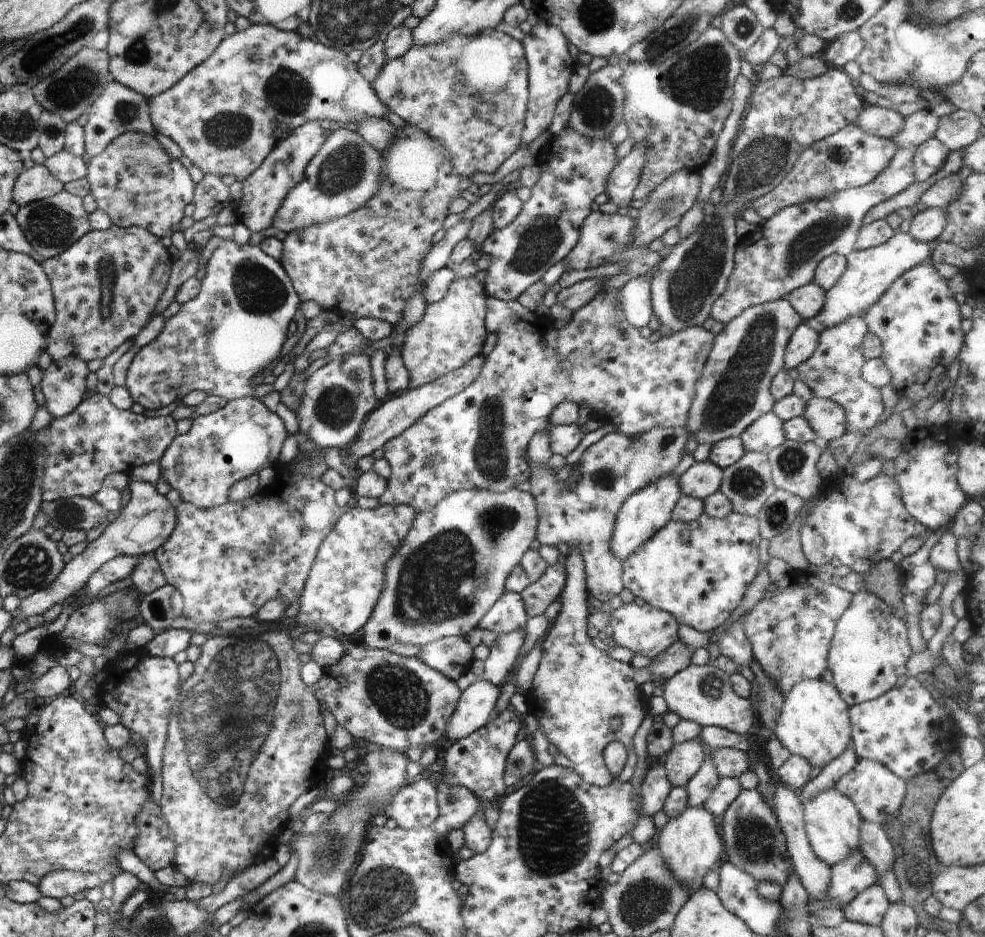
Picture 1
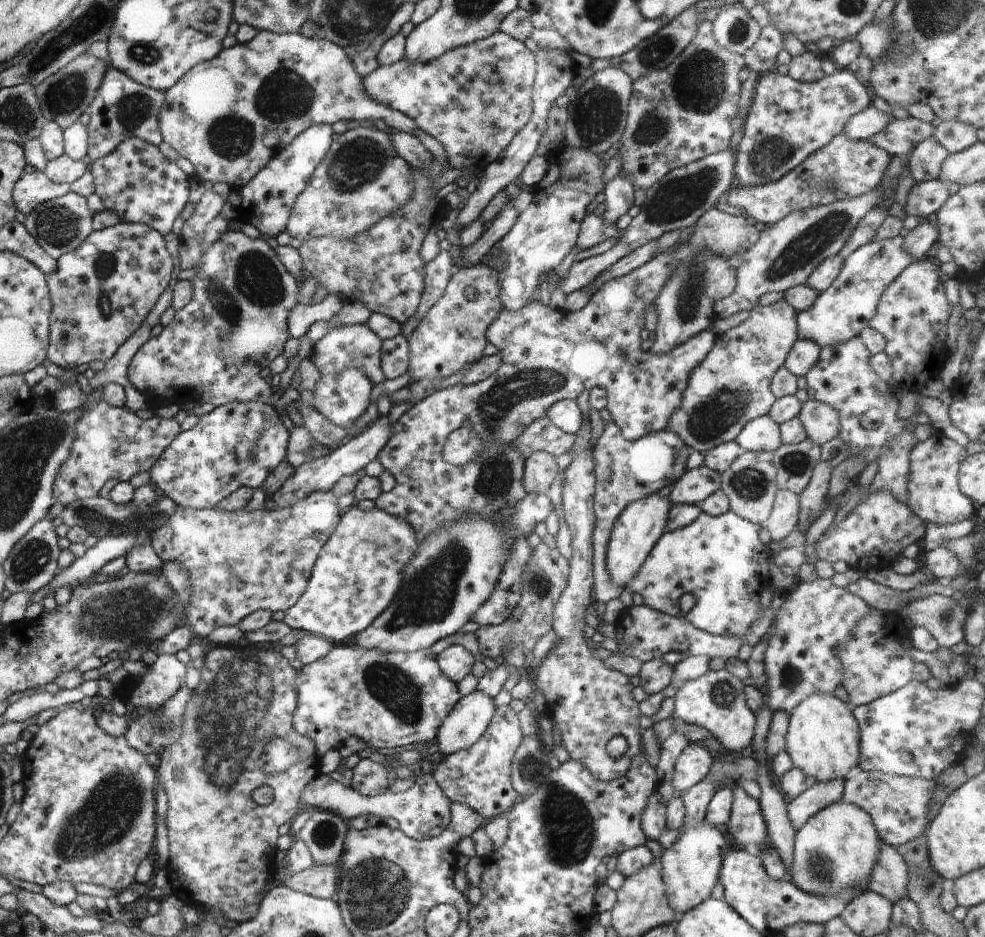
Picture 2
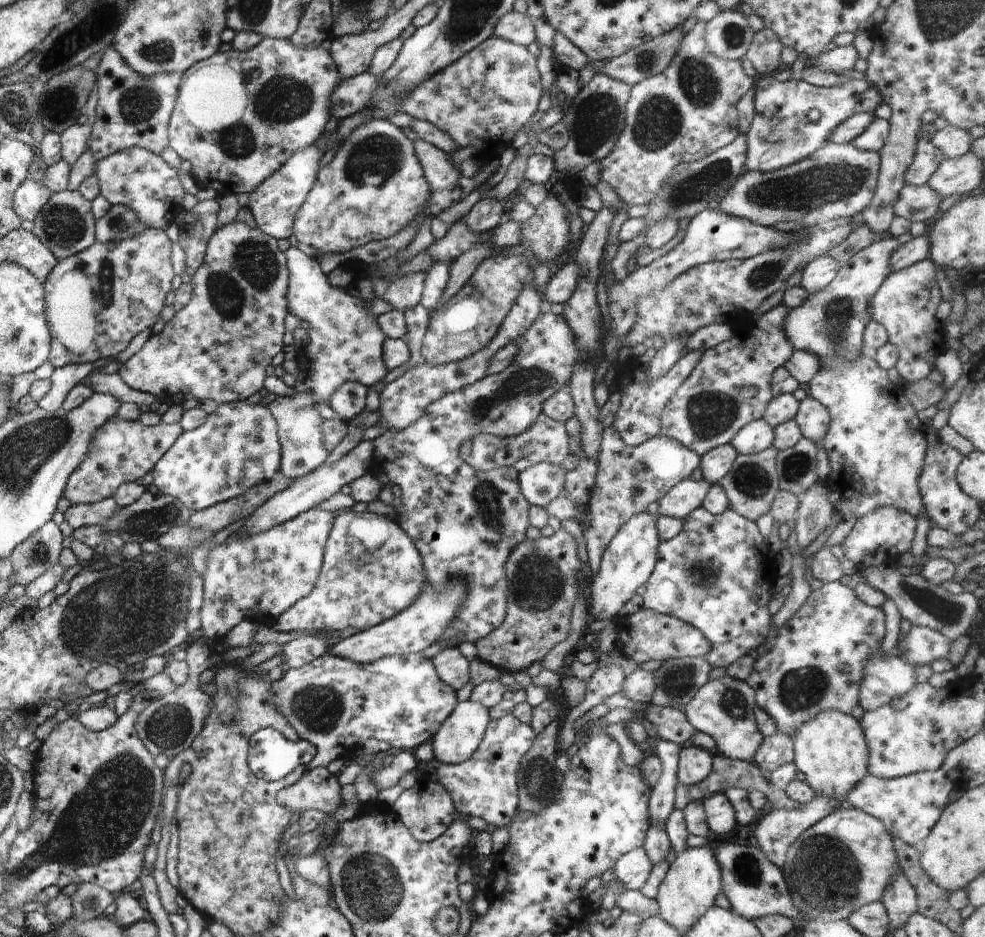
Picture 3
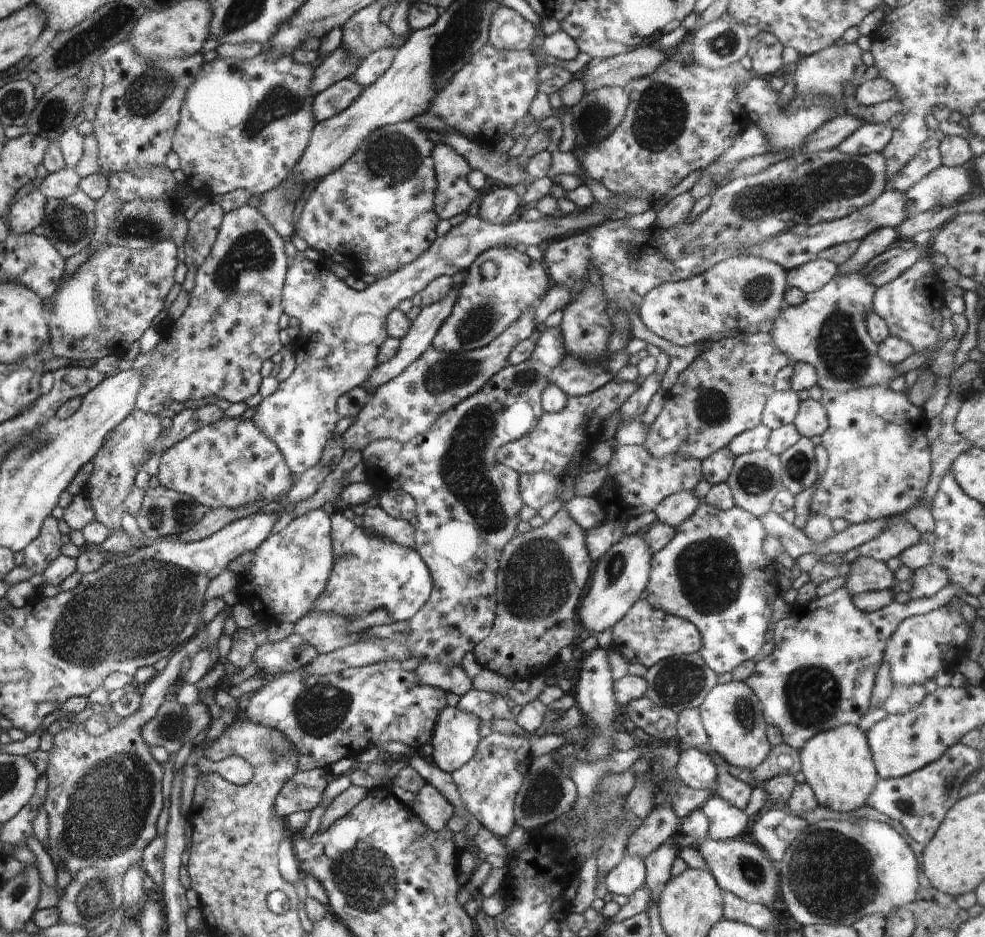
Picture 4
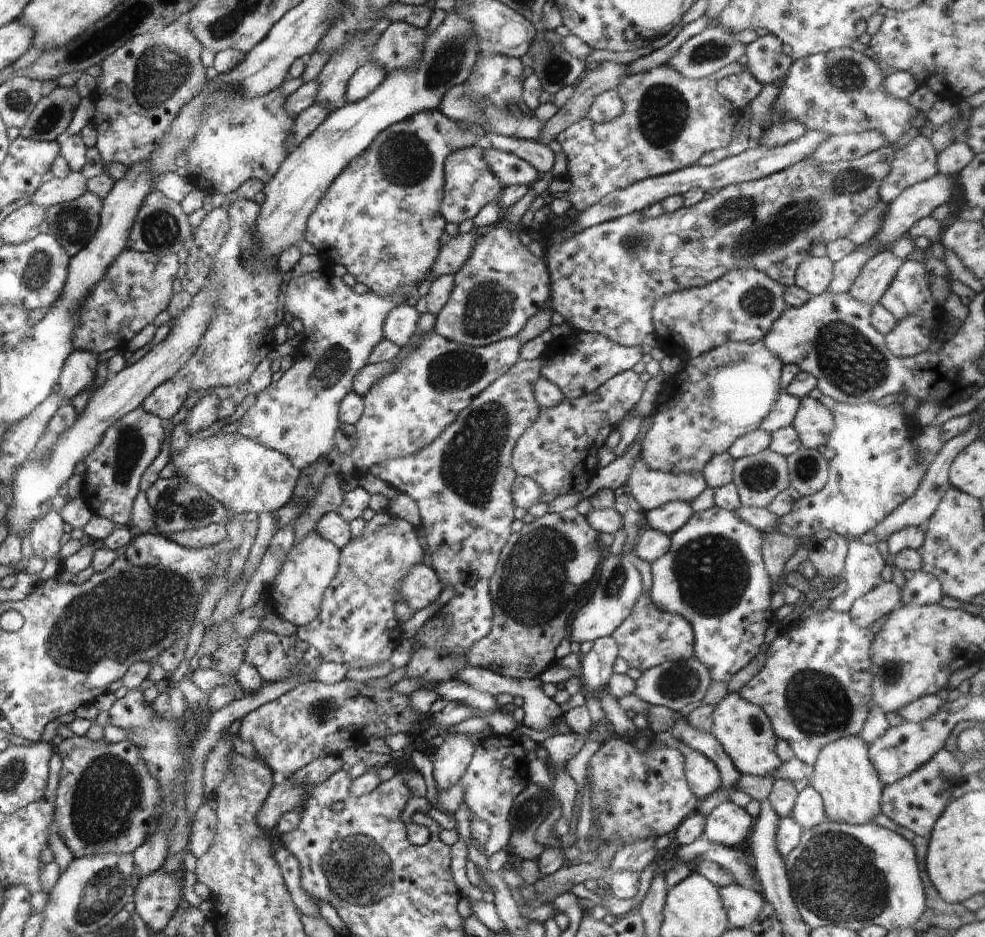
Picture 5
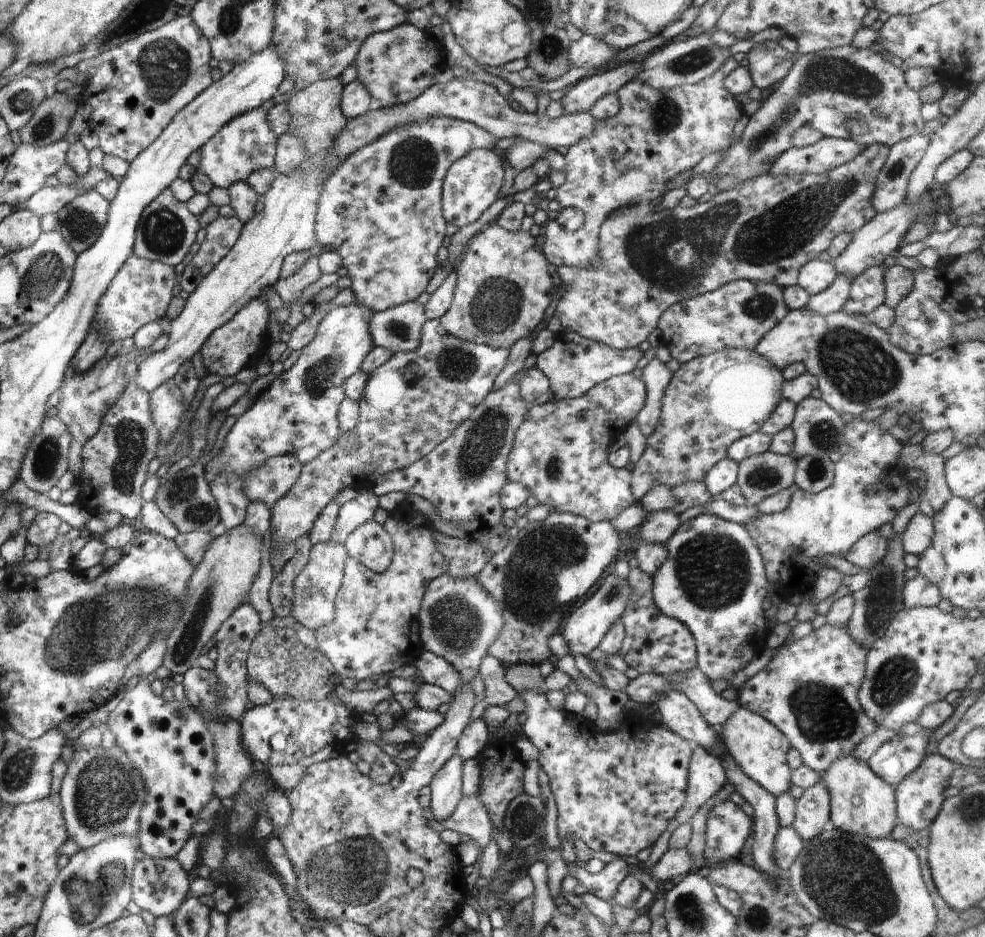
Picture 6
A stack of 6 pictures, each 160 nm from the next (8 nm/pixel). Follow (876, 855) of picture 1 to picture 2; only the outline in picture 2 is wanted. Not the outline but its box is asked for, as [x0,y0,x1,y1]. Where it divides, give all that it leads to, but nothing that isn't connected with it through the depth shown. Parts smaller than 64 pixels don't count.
[868,841,907,904]

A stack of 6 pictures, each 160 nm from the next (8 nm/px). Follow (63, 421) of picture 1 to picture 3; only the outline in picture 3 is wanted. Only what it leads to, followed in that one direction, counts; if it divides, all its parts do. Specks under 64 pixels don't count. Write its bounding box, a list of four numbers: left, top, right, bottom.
[65,416,183,504]

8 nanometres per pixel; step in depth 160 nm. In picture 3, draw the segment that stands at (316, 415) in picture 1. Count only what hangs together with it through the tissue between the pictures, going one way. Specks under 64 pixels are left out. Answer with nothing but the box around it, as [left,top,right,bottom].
[330,382,368,421]

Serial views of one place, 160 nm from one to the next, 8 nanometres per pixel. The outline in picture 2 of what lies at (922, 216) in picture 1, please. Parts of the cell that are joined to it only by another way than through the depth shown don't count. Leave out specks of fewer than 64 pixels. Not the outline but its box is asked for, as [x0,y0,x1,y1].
[903,220,938,258]

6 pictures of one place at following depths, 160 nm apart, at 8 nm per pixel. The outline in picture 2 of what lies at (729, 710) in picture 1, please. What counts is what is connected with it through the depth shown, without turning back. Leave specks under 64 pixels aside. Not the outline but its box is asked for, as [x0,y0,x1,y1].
[674,670,756,755]

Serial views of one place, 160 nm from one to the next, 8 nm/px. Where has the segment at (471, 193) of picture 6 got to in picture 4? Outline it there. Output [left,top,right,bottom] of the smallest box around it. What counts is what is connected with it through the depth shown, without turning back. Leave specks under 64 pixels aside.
[431,141,479,219]

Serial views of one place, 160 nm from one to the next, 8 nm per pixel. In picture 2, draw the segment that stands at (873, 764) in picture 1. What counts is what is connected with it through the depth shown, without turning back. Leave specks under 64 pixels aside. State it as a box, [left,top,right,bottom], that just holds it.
[842,766,936,847]

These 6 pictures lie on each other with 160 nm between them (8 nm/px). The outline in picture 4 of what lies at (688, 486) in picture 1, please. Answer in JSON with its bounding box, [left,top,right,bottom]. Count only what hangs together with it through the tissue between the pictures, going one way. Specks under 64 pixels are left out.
[653,491,702,528]

